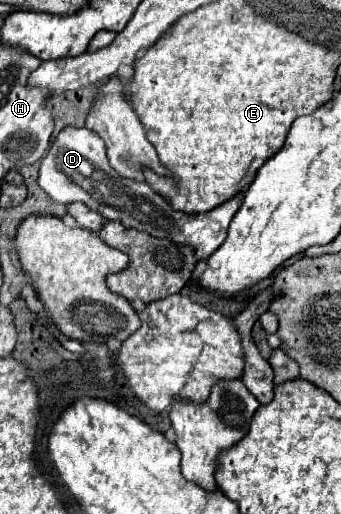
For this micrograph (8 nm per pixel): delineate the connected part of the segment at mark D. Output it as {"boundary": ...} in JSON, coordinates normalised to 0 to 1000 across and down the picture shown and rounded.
{"boundary":[[[194,247],[170,259],[135,305],[123,309],[111,356],[170,395],[205,399],[217,391],[235,391],[264,407],[287,411],[317,430],[352,430],[375,446],[399,446],[463,465],[499,465],[510,473],[563,477],[575,481],[587,508],[604,508],[657,473],[669,438],[716,383],[716,379],[686,383],[663,391],[663,399],[645,399],[639,407],[628,407],[622,414],[551,422],[545,414],[504,407],[504,399],[487,387],[475,387],[457,372],[446,372],[434,356],[399,356],[399,352],[346,344],[346,337],[323,329],[305,274],[252,247],[240,251]]]}

